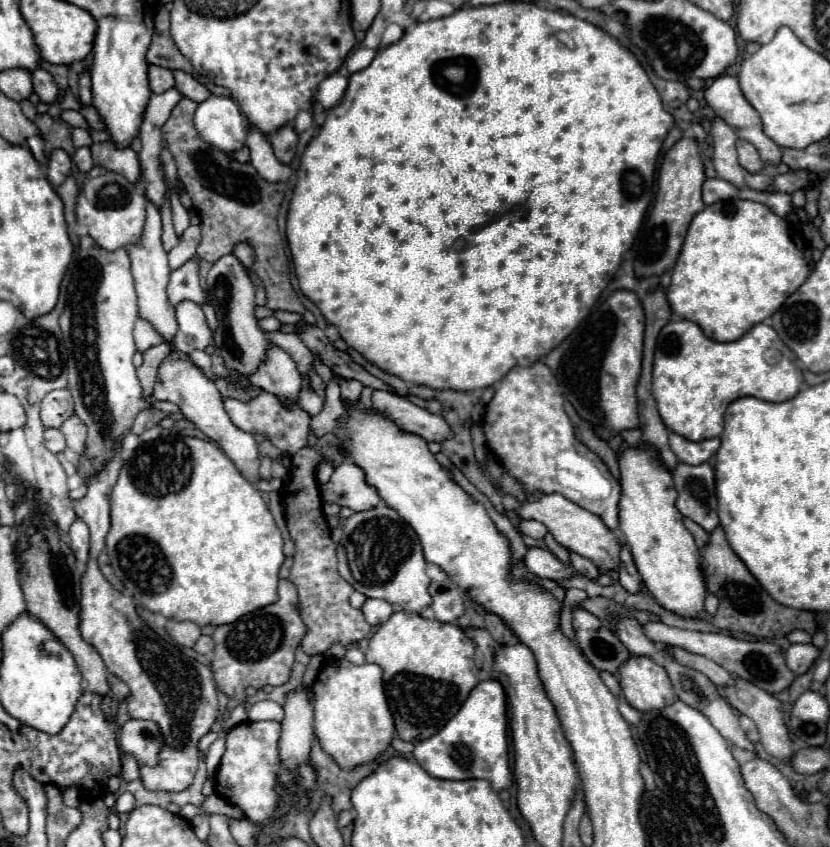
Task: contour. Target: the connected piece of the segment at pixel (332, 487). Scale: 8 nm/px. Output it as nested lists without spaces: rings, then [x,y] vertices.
[[[343,461],[335,467],[331,479],[325,485],[319,485],[319,491],[323,501],[349,507],[351,511],[367,511],[381,501],[377,491],[367,485],[363,471],[351,461]]]

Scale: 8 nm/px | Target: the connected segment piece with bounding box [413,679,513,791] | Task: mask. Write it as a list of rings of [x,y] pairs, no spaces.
[[[489,679],[475,685],[457,715],[429,741],[419,741],[413,749],[417,763],[439,779],[485,779],[495,791],[509,789],[513,775],[509,771],[507,749],[507,711],[505,691],[499,681]]]

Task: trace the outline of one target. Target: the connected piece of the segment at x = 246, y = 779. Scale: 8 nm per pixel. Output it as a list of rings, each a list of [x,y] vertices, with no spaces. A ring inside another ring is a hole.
[[[243,721],[225,737],[225,753],[221,757],[217,769],[217,795],[237,805],[247,819],[257,823],[267,823],[273,817],[273,809],[277,807],[279,793],[273,789],[273,781],[277,779],[279,759],[277,759],[277,743],[281,735],[281,725],[277,721]]]

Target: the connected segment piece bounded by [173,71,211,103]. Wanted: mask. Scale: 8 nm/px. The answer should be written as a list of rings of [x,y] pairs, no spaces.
[[[173,71],[173,75],[175,75],[175,89],[183,97],[193,99],[195,103],[201,103],[201,101],[205,101],[211,95],[209,89],[205,85],[201,85],[193,75],[183,73],[183,71]]]

